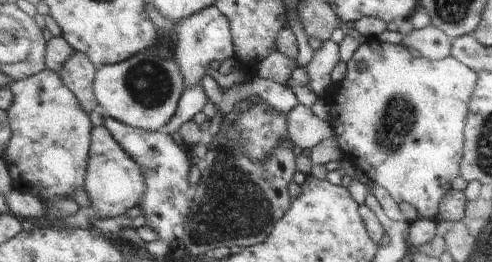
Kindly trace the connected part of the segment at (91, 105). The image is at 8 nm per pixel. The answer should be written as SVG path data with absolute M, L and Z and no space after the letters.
M74 51L60 74L65 86L77 95L81 106L88 112L102 112L94 92L97 69L85 52Z

